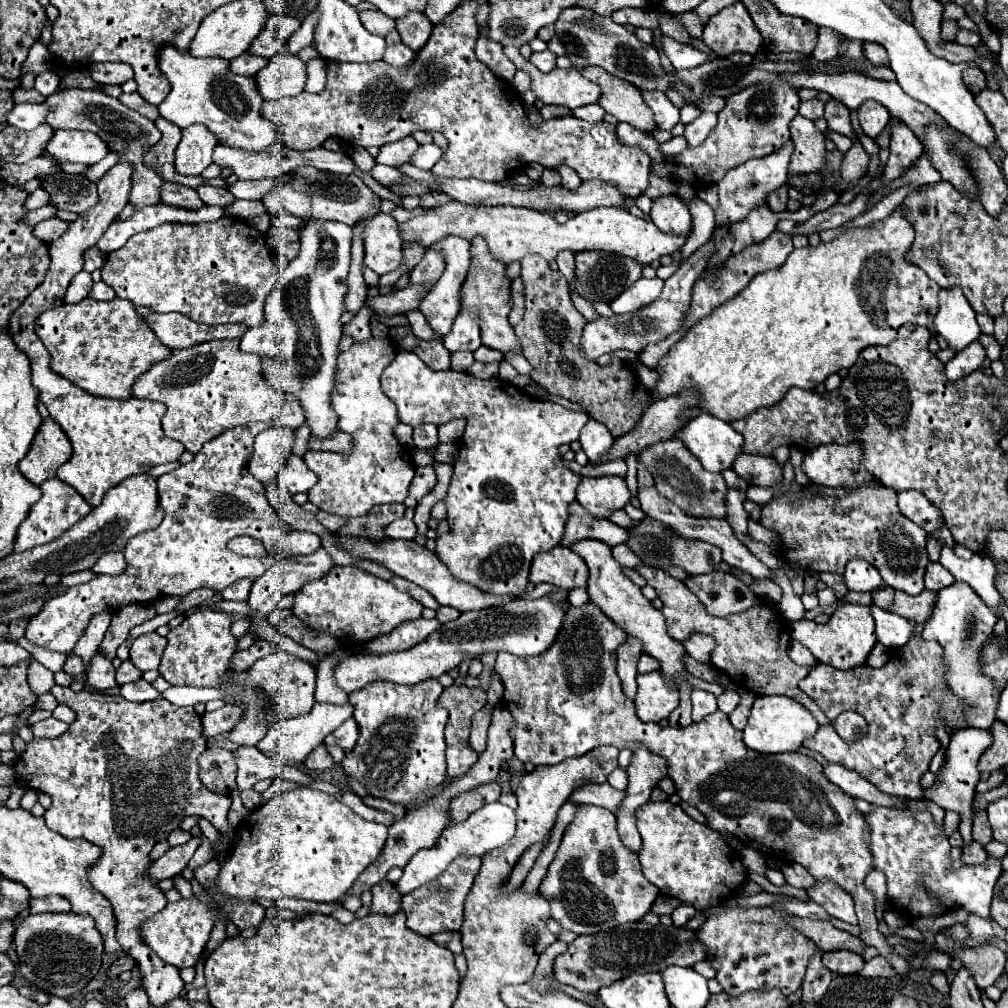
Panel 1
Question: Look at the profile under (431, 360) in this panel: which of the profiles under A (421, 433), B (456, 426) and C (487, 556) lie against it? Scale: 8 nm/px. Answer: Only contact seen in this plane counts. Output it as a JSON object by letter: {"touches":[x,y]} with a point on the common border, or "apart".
{"A":"apart","B":"apart","C":{"touches":[427,364]}}

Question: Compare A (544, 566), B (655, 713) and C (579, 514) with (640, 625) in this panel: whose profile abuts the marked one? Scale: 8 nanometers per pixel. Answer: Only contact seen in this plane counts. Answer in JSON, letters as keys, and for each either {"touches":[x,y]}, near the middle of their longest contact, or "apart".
{"A":{"touches":[585,564]},"B":{"touches":[666,680]},"C":{"touches":[592,539]}}

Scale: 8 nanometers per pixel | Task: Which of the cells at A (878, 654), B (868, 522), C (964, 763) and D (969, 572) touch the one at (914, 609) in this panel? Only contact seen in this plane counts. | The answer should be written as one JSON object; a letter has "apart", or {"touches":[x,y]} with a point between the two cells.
{"A":"apart","B":{"touches":[909,594]},"C":"apart","D":"apart"}

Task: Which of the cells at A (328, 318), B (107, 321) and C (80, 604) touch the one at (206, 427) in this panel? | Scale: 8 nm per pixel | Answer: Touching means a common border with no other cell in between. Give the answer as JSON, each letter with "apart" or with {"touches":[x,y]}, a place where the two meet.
{"A":{"touches":[260,365]},"B":{"touches":[147,371]},"C":{"touches":[231,428]}}

